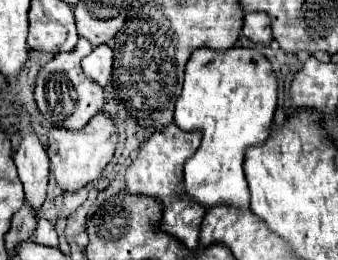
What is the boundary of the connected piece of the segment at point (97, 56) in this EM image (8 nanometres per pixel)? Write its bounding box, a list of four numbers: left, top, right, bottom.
[82,45,114,87]

